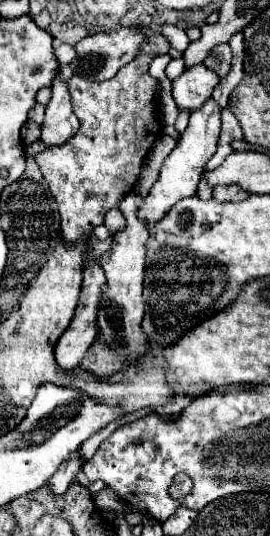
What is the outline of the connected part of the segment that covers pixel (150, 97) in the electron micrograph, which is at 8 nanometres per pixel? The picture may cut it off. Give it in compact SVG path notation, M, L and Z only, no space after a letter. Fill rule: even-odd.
M141 28L141 32L147 34L149 42L133 62L117 72L115 78L91 82L73 76L69 80L73 112L77 114L81 128L65 144L51 146L35 156L51 194L59 204L61 234L67 246L89 240L93 228L103 224L105 214L117 206L117 198L121 198L125 190L133 190L141 164L157 134L161 134L161 124L155 112L157 80L149 76L147 68L155 56L167 54L169 42L157 30Z

